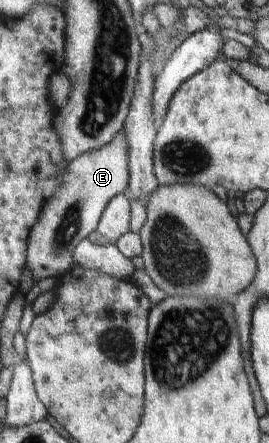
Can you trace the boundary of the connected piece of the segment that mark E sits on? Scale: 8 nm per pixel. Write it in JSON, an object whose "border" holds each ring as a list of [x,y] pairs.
{"border":[[[121,132],[110,144],[69,162],[62,186],[53,199],[46,203],[30,235],[27,268],[33,272],[35,284],[50,277],[58,280],[65,272],[72,270],[77,261],[74,258],[76,247],[98,230],[109,202],[128,190],[129,178],[129,148]]]}

